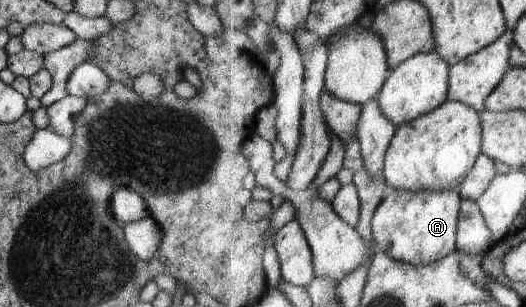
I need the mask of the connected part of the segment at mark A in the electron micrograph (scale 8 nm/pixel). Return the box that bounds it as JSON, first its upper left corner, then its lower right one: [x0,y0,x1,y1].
[372,188,462,266]

